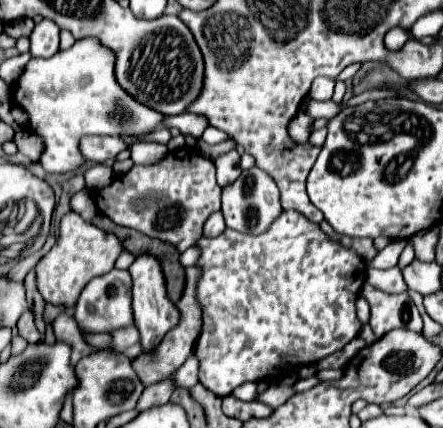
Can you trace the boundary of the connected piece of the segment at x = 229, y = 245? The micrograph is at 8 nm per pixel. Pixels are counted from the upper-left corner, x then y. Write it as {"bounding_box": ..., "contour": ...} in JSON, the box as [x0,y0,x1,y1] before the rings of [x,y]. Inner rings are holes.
{"bounding_box":[196,210,366,398],"contour":[[[288,210],[288,212],[280,214],[276,218],[276,222],[264,234],[258,234],[258,236],[242,234],[242,232],[226,228],[224,234],[220,234],[218,238],[204,238],[202,236],[196,246],[202,248],[202,256],[200,256],[198,264],[204,268],[204,274],[202,274],[200,284],[198,284],[198,300],[204,308],[204,324],[202,324],[198,342],[196,342],[196,356],[200,360],[200,382],[210,392],[214,392],[216,396],[224,398],[224,396],[232,394],[232,390],[236,386],[244,384],[244,382],[258,382],[258,380],[264,380],[264,378],[276,378],[276,376],[280,376],[288,370],[294,370],[298,366],[314,364],[320,358],[324,358],[324,356],[328,356],[336,350],[342,350],[342,346],[346,346],[352,338],[358,336],[362,324],[356,318],[356,298],[358,298],[358,294],[362,290],[362,284],[364,284],[362,270],[366,270],[366,264],[354,250],[344,248],[342,244],[328,240],[328,236],[320,230],[320,226],[310,222],[302,214],[298,214],[294,210]]]}

